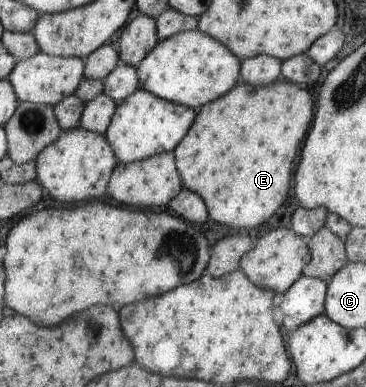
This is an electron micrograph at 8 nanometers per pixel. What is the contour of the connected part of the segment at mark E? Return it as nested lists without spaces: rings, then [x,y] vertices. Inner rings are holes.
[[[283,76],[265,86],[239,83],[230,92],[197,108],[199,118],[195,117],[195,126],[190,126],[191,134],[186,134],[172,153],[177,159],[178,173],[185,188],[201,196],[209,219],[229,226],[231,232],[241,232],[243,228],[257,229],[287,200],[295,158],[305,134],[309,134],[309,126],[313,126],[313,100],[305,88],[299,88],[299,84]]]

